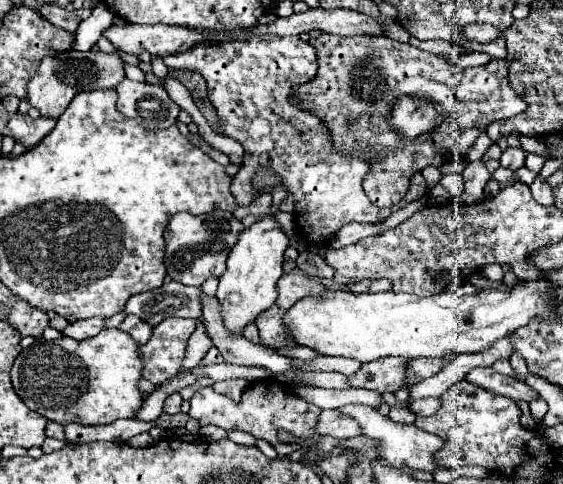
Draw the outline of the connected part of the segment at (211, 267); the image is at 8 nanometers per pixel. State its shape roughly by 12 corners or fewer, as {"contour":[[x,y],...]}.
{"contour":[[228,211],[176,213],[164,265],[200,287],[226,271],[244,225]]}

